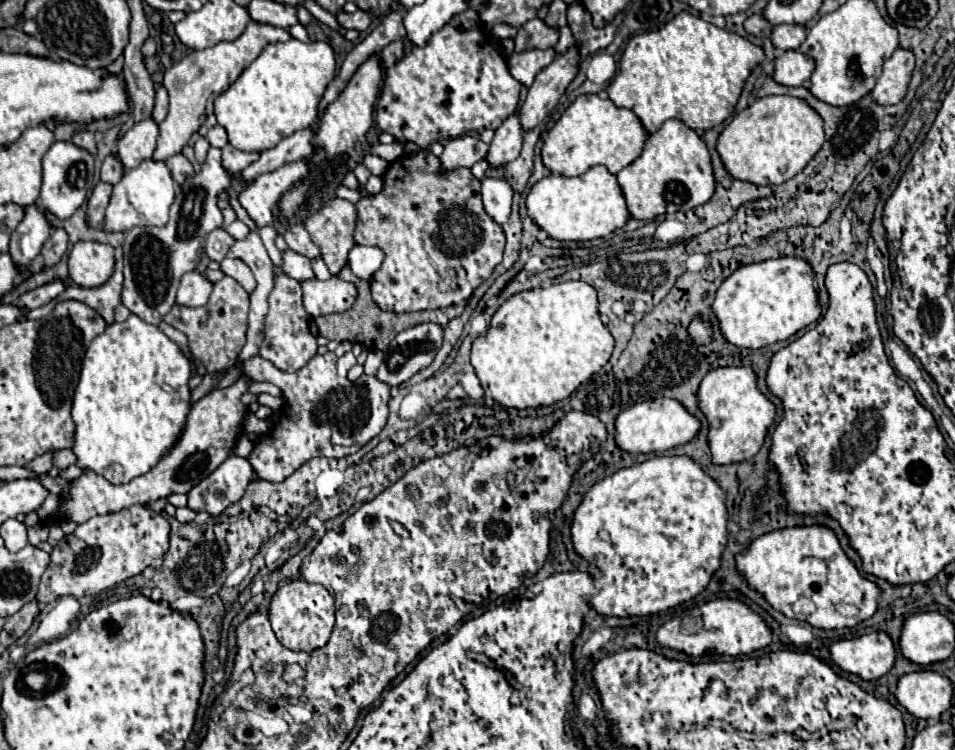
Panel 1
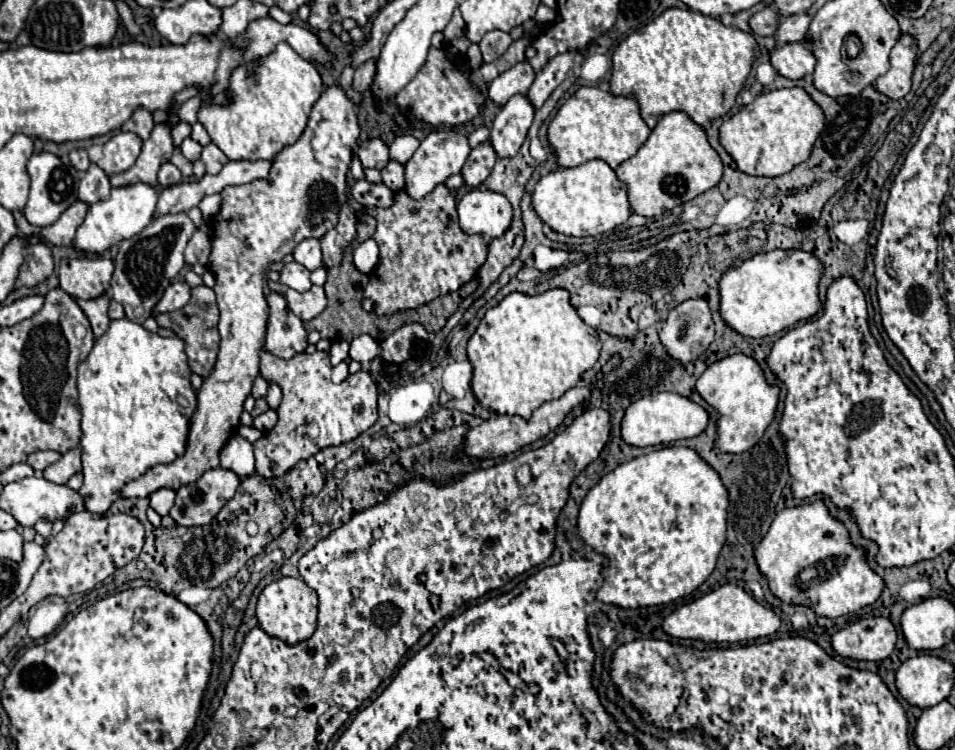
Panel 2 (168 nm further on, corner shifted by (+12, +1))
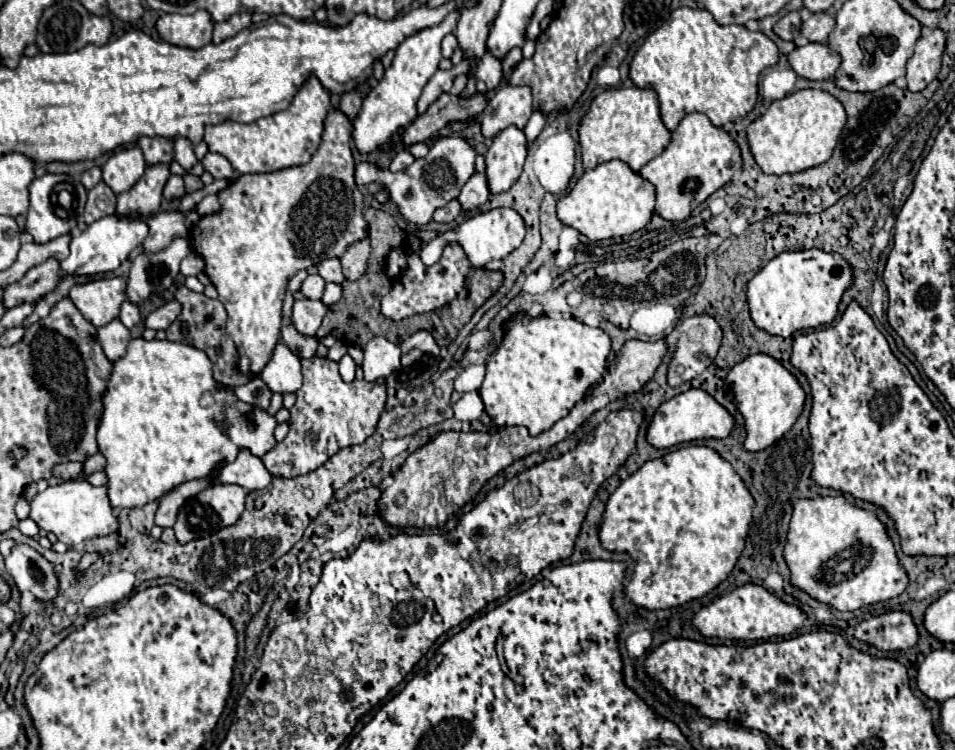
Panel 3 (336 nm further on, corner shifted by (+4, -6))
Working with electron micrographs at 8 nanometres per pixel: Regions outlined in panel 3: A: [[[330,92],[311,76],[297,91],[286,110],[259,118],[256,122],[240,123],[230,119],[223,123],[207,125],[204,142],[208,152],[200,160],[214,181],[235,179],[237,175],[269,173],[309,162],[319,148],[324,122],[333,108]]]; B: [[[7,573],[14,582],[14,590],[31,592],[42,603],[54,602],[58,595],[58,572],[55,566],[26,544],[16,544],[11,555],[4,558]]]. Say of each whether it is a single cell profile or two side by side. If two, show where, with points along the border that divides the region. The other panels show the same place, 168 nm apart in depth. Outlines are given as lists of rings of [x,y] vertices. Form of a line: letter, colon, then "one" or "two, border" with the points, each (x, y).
A: two, border (208, 151), (219, 153), (237, 174)
B: one

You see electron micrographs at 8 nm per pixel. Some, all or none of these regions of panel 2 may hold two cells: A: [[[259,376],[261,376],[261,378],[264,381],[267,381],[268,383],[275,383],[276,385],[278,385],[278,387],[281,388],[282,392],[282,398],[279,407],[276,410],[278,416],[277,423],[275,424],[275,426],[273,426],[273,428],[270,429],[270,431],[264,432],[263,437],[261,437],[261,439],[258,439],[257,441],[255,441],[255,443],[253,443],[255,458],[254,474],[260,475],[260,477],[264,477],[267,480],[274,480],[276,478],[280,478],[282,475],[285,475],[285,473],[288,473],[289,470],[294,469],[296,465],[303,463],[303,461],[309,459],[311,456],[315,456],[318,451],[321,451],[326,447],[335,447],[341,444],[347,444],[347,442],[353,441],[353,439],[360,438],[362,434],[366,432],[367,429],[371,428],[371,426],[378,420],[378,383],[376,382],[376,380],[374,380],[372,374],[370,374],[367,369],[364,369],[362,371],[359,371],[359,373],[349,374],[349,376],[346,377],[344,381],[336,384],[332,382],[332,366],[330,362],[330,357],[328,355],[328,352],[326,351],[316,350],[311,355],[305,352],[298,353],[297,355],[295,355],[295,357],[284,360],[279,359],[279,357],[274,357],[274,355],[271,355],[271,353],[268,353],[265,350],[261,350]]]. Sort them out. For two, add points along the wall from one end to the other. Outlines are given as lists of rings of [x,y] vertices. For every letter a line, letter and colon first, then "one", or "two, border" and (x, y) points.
A: one

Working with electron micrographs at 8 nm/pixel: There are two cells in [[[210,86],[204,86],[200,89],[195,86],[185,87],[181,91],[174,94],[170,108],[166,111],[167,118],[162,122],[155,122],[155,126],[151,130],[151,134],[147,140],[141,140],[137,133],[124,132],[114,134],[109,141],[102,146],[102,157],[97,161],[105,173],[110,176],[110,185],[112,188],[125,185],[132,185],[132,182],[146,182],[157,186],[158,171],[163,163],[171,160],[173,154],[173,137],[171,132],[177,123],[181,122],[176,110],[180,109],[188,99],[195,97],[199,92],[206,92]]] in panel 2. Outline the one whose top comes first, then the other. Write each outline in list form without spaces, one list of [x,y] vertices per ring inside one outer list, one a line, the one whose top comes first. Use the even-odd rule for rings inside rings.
[[[189,86],[174,94],[171,106],[166,111],[167,118],[165,121],[155,122],[155,126],[147,140],[143,140],[139,158],[137,158],[135,164],[123,173],[110,175],[112,188],[132,185],[132,182],[146,182],[157,186],[158,171],[163,163],[171,160],[174,151],[171,129],[181,122],[176,110],[180,109],[188,99],[195,97],[201,91],[206,92],[209,89],[210,86],[204,86],[202,89]]]
[[[120,130],[102,146],[103,156],[96,165],[99,165],[108,176],[123,173],[139,158],[142,144],[143,140],[137,133]]]

